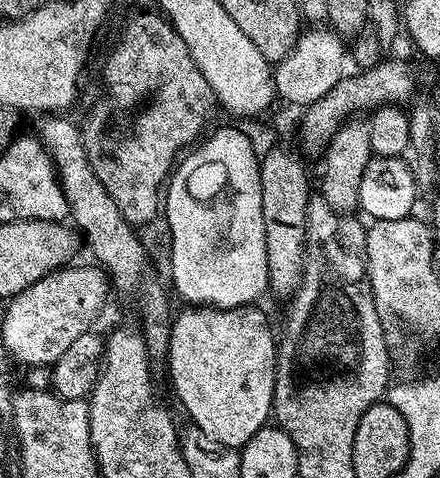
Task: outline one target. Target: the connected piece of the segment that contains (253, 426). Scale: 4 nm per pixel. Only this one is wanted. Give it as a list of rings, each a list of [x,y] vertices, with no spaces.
[[[258,305],[238,306],[237,308],[229,308],[228,310],[216,310],[213,306],[196,306],[194,308],[183,308],[183,310],[174,315],[171,324],[171,346],[167,350],[165,359],[166,365],[171,365],[171,386],[175,389],[175,394],[179,397],[181,405],[187,409],[187,414],[191,417],[190,421],[201,432],[205,432],[205,436],[209,436],[209,440],[217,440],[217,444],[225,444],[226,446],[234,446],[242,448],[252,436],[257,433],[261,427],[268,425],[269,419],[273,414],[273,403],[275,401],[275,356],[277,353],[277,338],[273,333],[271,335],[271,326],[267,323],[265,315],[259,311]]]

